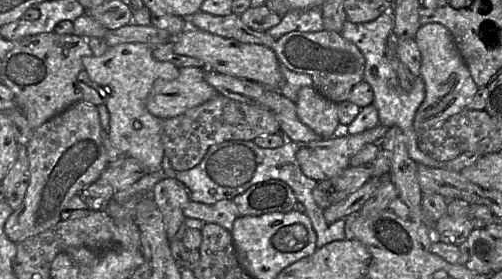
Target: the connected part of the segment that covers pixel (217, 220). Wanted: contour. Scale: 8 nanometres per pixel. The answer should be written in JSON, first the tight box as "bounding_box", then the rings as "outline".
{"bounding_box":[183,199,240,232],"outline":[[[232,199],[220,200],[213,205],[190,201],[184,206],[183,214],[186,218],[218,224],[230,232],[235,219],[240,216]]]}

